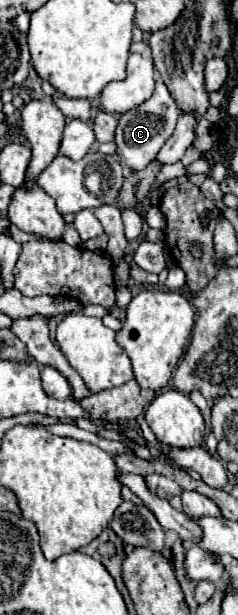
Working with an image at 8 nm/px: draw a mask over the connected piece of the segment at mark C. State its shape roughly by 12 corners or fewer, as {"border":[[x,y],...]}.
{"border":[[156,79],[154,95],[120,115],[116,153],[142,171],[174,133],[180,109]]}

